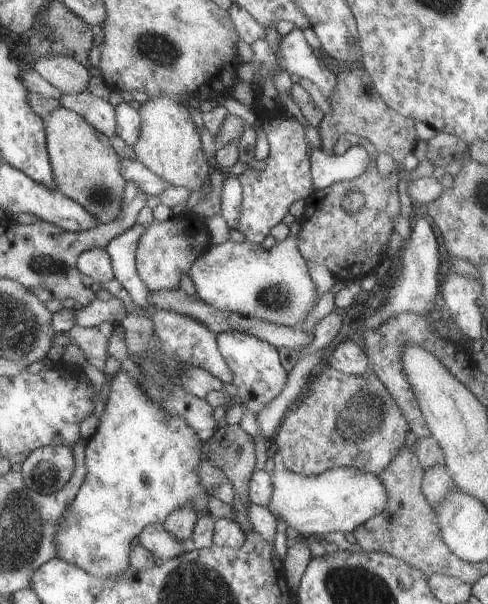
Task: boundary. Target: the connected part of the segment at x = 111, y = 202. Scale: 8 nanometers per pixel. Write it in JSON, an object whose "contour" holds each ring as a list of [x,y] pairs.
{"contour":[[[54,104],[50,109],[50,114],[44,120],[44,126],[49,162],[58,191],[80,204],[88,214],[92,214],[98,220],[98,224],[108,224],[108,222],[116,220],[120,214],[120,206],[122,206],[124,188],[127,186],[127,182],[122,176],[120,157],[114,151],[109,138],[90,126],[80,114],[58,104]]]}

